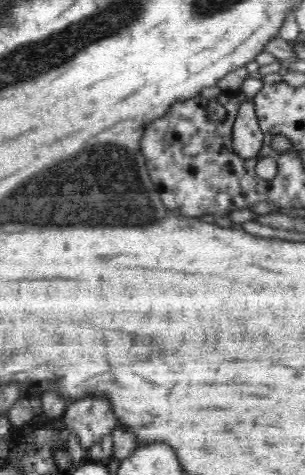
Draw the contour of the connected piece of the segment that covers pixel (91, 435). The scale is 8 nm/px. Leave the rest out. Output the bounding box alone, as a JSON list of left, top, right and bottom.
[64,400,116,450]

